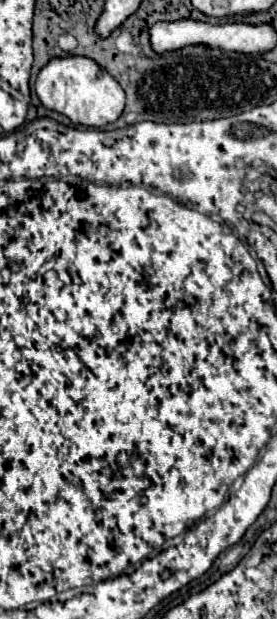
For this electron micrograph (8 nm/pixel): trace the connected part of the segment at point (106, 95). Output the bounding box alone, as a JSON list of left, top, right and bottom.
[35,56,125,128]

